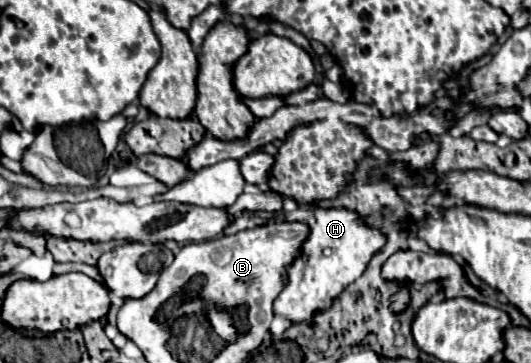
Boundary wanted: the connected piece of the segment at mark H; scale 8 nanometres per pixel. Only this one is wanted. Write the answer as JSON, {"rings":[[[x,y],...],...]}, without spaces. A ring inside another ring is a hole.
{"rings":[[[306,204],[293,206],[280,212],[243,211],[254,217],[274,221],[305,221],[309,225],[309,239],[301,245],[301,255],[289,265],[287,283],[273,303],[275,317],[285,317],[291,323],[303,323],[317,311],[327,311],[343,289],[353,283],[367,267],[373,253],[385,245],[385,235],[367,227],[357,213],[347,209],[311,209]]]}

